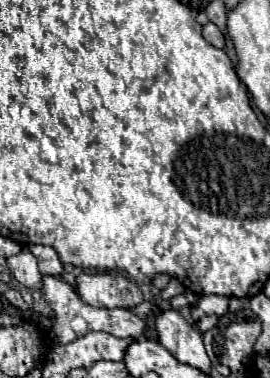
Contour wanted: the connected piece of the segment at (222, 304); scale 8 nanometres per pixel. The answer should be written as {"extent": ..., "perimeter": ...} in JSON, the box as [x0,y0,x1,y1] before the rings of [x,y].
{"extent":[193,296,229,320],"perimeter":[[[203,296],[195,306],[193,306],[193,318],[197,320],[199,316],[207,314],[209,310],[219,310],[219,312],[227,312],[229,306],[229,298],[227,296]]]}

